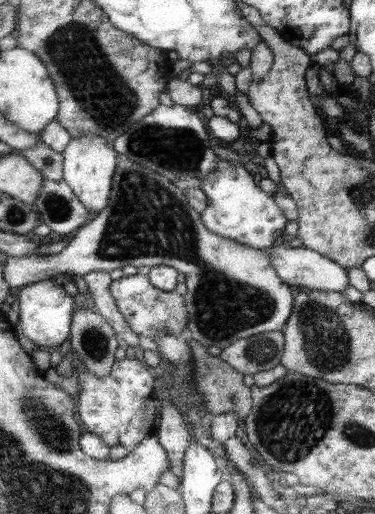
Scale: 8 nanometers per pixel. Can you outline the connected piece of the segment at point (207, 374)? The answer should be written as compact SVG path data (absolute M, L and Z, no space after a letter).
M189 339L189 343L191 343L191 349L195 353L195 387L197 387L199 395L203 395L203 401L205 401L207 411L209 411L209 417L233 411L237 421L241 423L249 415L249 411L253 407L251 389L247 389L243 385L245 375L235 371L235 369L231 369L227 363L221 363L219 357L213 357L203 343L193 341L193 339Z

